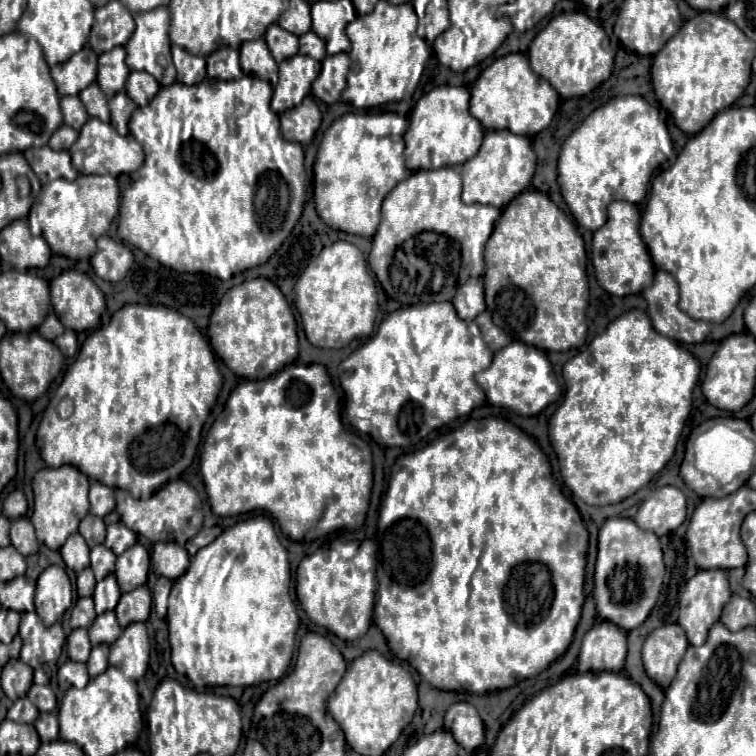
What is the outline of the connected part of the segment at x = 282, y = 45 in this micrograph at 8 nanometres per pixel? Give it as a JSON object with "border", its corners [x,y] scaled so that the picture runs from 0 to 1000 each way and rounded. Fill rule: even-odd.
{"border":[[[358,32],[353,45],[351,45],[351,56],[361,71],[361,77],[366,82],[390,74],[396,66],[396,50],[380,40],[374,40],[369,32]]]}

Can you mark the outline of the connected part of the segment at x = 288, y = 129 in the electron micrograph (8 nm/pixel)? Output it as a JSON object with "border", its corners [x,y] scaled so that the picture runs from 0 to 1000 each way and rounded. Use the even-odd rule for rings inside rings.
{"border":[[[406,127],[398,140],[374,148],[372,153],[372,177],[377,185],[396,188],[406,193],[414,185],[414,177],[425,167],[425,148],[414,127]]]}

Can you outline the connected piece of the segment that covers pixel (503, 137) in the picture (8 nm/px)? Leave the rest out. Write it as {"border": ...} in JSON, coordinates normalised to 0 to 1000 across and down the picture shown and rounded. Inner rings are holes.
{"border":[[[644,175],[634,201],[610,220],[612,235],[612,267],[615,270],[647,270],[665,275],[689,257],[705,235],[710,206],[702,194],[702,185],[676,175]]]}

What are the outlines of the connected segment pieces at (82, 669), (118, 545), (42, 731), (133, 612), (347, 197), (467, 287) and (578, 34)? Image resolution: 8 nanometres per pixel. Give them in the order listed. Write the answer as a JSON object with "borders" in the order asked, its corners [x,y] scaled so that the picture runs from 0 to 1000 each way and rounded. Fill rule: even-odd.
{"borders":[[[[89,873],[89,876],[78,884],[75,899],[78,899],[78,913],[81,913],[81,915],[91,913],[94,907],[99,907],[99,910],[112,910],[112,905],[118,902],[115,881],[107,878],[107,876]]],[[[152,690],[142,696],[142,714],[139,722],[147,725],[155,735],[160,730],[165,730],[168,725],[173,725],[181,717],[181,706],[176,701],[171,701],[163,690]]],[[[67,942],[52,944],[52,950],[46,952],[46,963],[49,963],[52,974],[54,974],[54,981],[67,981],[67,979],[75,979],[75,974],[78,974],[75,947],[67,944]]],[[[194,775],[165,783],[152,804],[160,831],[168,831],[176,823],[192,823],[200,810],[200,783]]],[[[464,148],[464,151],[446,156],[433,169],[422,190],[422,201],[419,201],[419,212],[414,222],[417,225],[417,251],[414,251],[417,275],[430,296],[435,296],[438,302],[462,307],[462,310],[485,312],[485,315],[491,315],[499,307],[499,296],[504,291],[507,262],[520,251],[522,243],[536,238],[536,233],[541,230],[536,222],[536,209],[533,209],[533,198],[536,198],[533,177],[537,172],[538,156],[522,148],[509,148],[499,153]]],[[[620,368],[599,394],[599,405],[612,423],[628,423],[631,415],[642,410],[642,389],[639,389],[639,368]]],[[[755,16],[755,19],[739,19],[729,24],[729,29],[708,48],[708,53],[700,61],[700,82],[705,95],[710,95],[716,103],[721,103],[731,116],[742,124],[742,130],[761,130],[774,127],[784,122],[792,111],[798,111],[811,93],[811,74],[813,69],[806,61],[806,50],[792,30],[783,26],[776,19]]]]}

